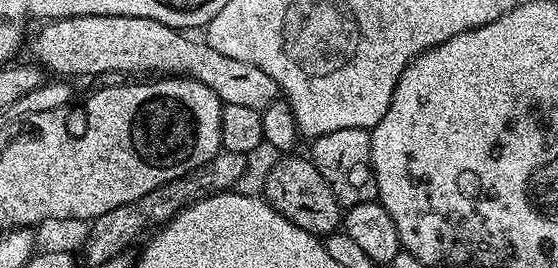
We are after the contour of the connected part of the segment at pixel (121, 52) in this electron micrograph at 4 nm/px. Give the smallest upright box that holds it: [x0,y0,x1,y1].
[29,16,280,109]

